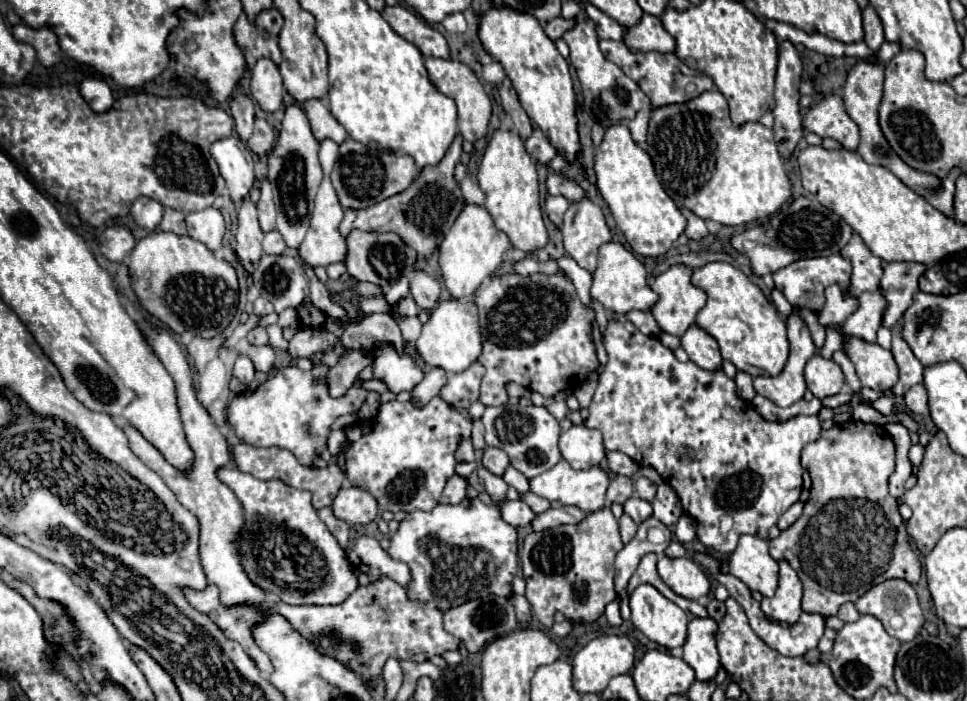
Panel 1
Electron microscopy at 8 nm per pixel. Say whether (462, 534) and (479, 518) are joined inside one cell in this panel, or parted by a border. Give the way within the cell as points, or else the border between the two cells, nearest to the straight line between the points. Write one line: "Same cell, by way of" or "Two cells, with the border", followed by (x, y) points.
Same cell, by way of (466, 523)

